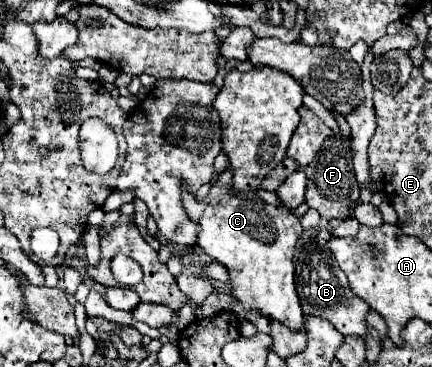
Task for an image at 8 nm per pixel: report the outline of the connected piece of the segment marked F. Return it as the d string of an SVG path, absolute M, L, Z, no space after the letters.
M306 93L303 97L303 105L325 122L325 126L331 126L331 130L333 130L333 136L323 142L319 154L315 154L313 162L305 168L307 184L309 184L307 194L305 194L305 202L309 204L309 208L315 208L327 220L331 220L331 218L347 218L351 214L349 202L355 202L357 196L359 196L359 186L357 186L355 172L353 172L351 148L349 148L349 144L345 144L345 140L343 140L343 136L339 132L337 120L331 116L331 112L319 101Z

